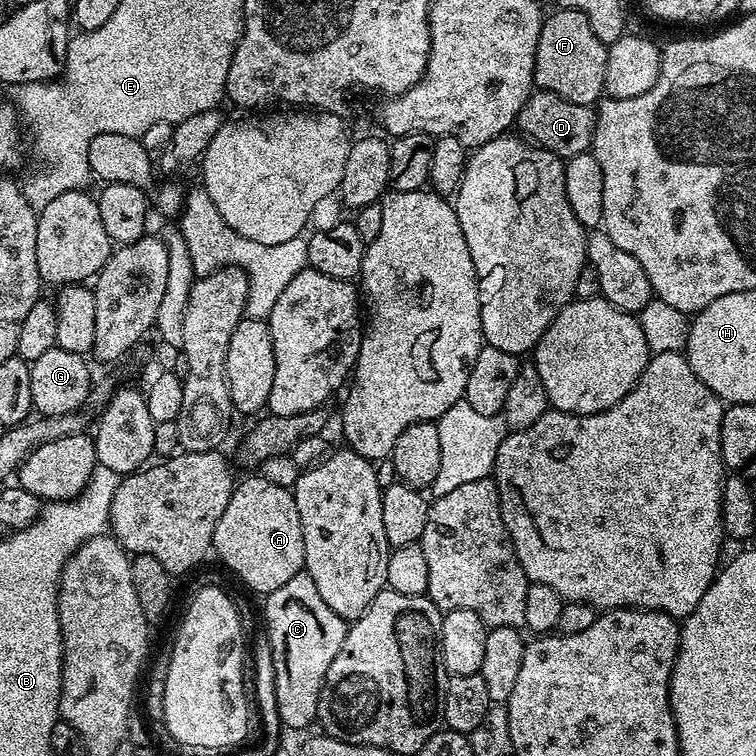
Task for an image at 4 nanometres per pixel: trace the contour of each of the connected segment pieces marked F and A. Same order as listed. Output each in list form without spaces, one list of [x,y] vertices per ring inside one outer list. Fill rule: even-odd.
[[[561,7],[555,11],[553,16],[545,15],[540,26],[534,62],[535,87],[558,94],[570,102],[595,105],[605,95],[608,49],[598,34],[594,34],[586,14]]]
[[[259,474],[235,485],[214,530],[214,556],[248,588],[267,594],[286,586],[304,567],[304,539],[296,497]]]

